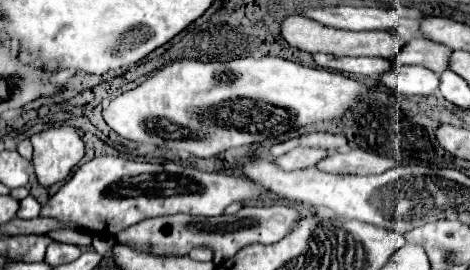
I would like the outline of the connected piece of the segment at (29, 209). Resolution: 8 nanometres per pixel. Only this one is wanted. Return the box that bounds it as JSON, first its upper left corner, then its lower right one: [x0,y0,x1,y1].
[17,196,41,218]

